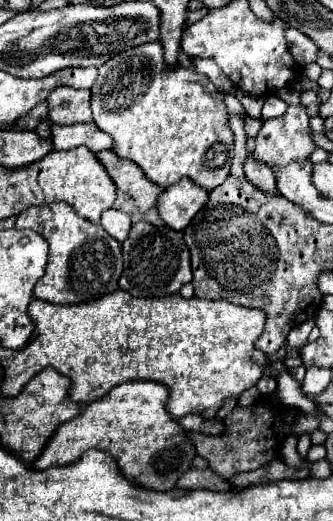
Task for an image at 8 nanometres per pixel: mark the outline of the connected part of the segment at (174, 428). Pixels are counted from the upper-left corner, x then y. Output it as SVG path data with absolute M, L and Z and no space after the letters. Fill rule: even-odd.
M128 381L114 387L110 395L86 405L84 413L64 423L48 447L34 461L36 469L48 469L56 465L68 465L80 459L88 449L104 449L114 455L122 473L138 485L170 491L180 475L188 473L194 465L196 449L188 439L188 431L168 415L168 389L156 381Z

